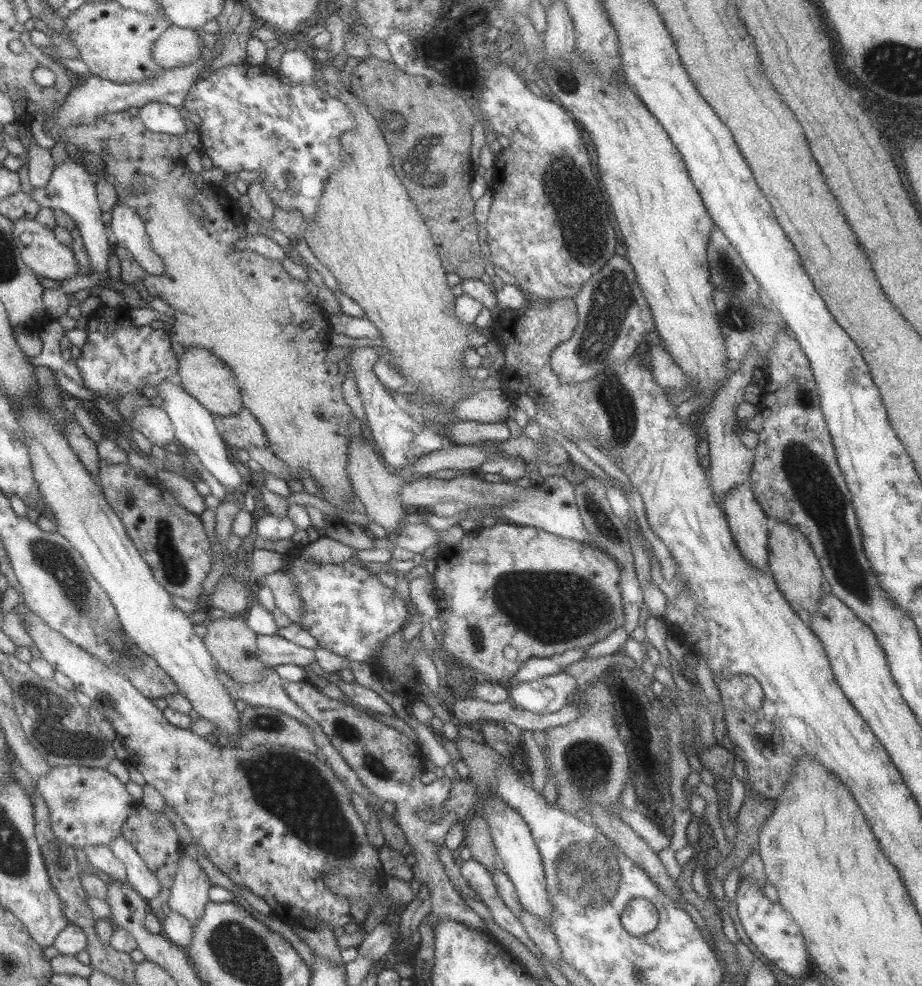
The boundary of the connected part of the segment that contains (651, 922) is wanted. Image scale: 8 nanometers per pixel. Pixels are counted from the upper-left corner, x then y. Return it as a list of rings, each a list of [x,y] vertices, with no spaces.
[[[631,898],[624,907],[621,917],[624,931],[631,936],[642,937],[658,927],[659,912],[656,905],[646,898]]]

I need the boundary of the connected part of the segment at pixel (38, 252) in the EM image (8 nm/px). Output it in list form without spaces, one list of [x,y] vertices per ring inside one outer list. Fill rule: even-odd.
[[[23,218],[13,221],[13,237],[17,248],[20,249],[26,267],[33,270],[38,276],[68,281],[79,273],[72,247],[62,244],[55,237],[54,231],[40,224],[38,219]]]

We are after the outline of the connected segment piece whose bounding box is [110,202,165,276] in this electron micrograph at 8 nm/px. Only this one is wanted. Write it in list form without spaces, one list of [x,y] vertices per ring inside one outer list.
[[[120,202],[111,211],[110,228],[117,238],[117,246],[128,248],[136,263],[148,274],[164,274],[164,261],[150,248],[150,237],[141,216],[133,208]]]

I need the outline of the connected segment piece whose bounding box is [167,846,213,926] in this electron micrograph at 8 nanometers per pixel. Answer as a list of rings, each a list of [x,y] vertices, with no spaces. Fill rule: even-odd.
[[[182,846],[181,857],[174,884],[170,889],[168,908],[189,918],[196,924],[204,916],[209,903],[208,890],[213,884],[200,863],[188,853],[189,847]]]

